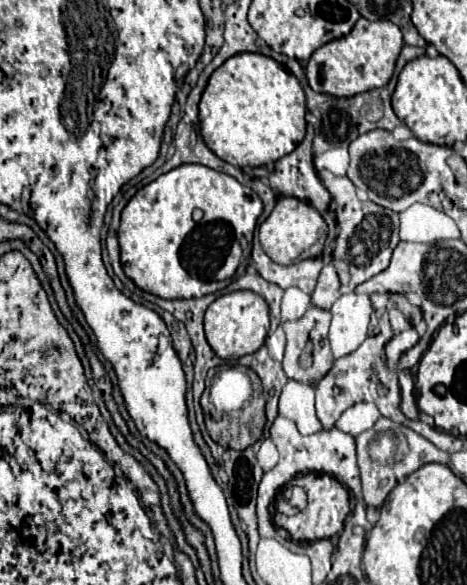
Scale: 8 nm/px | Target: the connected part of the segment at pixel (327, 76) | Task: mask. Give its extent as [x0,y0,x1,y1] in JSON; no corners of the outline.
[305,18,403,98]

